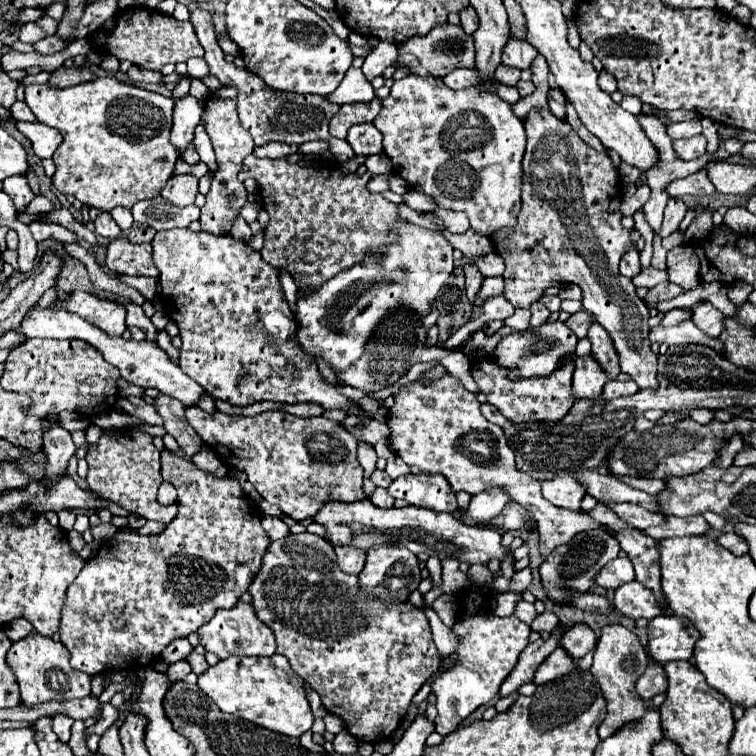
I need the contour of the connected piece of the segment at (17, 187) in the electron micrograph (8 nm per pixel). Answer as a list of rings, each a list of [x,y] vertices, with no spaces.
[[[11,176],[11,178],[7,178],[3,182],[3,190],[13,198],[17,212],[23,212],[27,208],[27,204],[35,198],[35,194],[31,192],[25,176]]]

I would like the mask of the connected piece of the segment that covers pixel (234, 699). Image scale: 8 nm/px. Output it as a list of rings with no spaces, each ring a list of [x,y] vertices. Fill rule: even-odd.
[[[275,654],[273,658],[229,656],[199,674],[197,684],[219,706],[221,712],[241,716],[273,732],[299,738],[313,724],[313,714],[305,698],[303,680],[291,670],[289,662],[281,654]]]

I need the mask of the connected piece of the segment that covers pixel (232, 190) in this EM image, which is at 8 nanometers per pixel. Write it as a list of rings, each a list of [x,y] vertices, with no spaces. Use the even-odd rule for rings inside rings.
[[[209,94],[203,104],[205,104],[205,112],[201,118],[203,118],[205,132],[209,134],[211,142],[213,142],[213,150],[217,156],[217,170],[215,170],[213,180],[211,180],[211,190],[205,196],[207,202],[201,208],[199,222],[201,222],[201,230],[209,230],[217,236],[223,236],[223,234],[229,234],[233,218],[241,212],[241,206],[247,202],[247,190],[245,190],[243,182],[237,180],[237,174],[243,166],[241,160],[253,152],[255,142],[249,136],[249,132],[239,124],[237,100],[219,98],[215,94]]]

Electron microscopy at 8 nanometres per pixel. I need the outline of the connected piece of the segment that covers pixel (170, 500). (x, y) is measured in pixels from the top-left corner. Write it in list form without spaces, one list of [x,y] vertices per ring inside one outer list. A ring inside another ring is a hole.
[[[163,482],[163,484],[159,486],[159,492],[157,492],[157,502],[159,502],[161,506],[171,506],[171,504],[175,504],[175,502],[177,502],[177,490],[175,490],[169,482]]]

